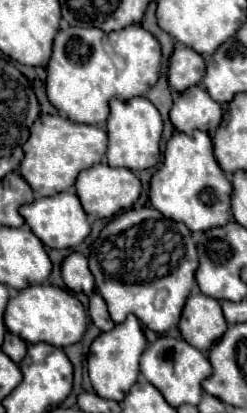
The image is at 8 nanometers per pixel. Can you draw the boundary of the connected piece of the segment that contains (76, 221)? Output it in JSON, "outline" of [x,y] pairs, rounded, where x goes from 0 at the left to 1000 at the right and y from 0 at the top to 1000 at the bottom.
{"outline":[[[239,467],[215,477],[150,477],[134,492],[93,496],[77,506],[85,525],[101,530],[101,540],[126,550],[126,559],[142,559],[142,574],[206,603],[271,603],[271,598],[304,598],[320,593],[368,559],[352,521],[320,492],[320,477],[304,467]]]}

